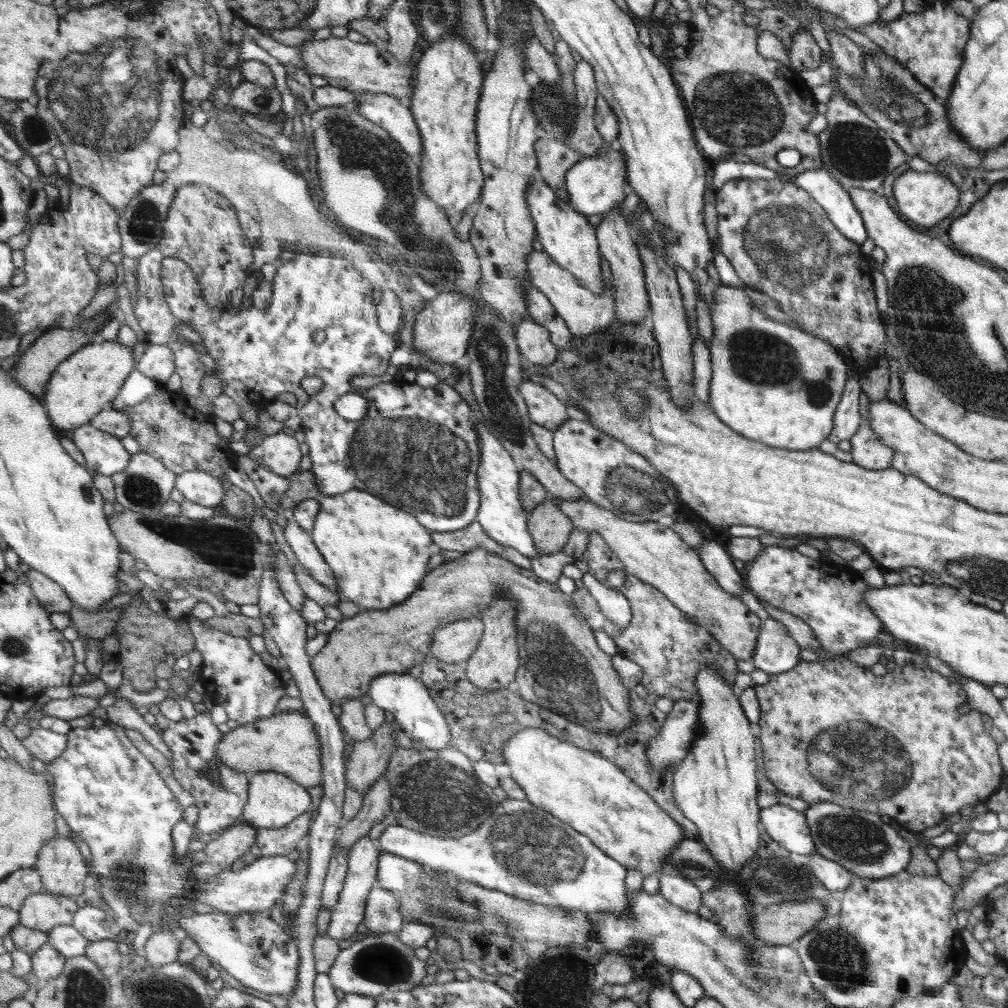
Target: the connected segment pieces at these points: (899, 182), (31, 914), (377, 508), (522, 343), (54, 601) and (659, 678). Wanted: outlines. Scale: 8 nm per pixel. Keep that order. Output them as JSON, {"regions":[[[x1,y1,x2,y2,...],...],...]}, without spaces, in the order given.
{"regions":[[[932,168,925,172,904,172,893,183,893,195,901,215,921,228,938,224,952,214,959,204,959,190,955,184]],[[45,891,28,898,20,912,21,924,49,933,58,925,72,925,80,910,76,898]],[[356,489,334,496,323,496,310,533,320,554,334,571,338,592,342,598,351,600,360,608,374,610,390,609,392,604,406,600,416,590,420,580,426,576,430,556,441,550,431,538,431,531,420,524,412,514,406,514,390,504,384,504,380,498,376,498,376,495,368,491]],[[527,317,519,322,516,338,519,338,519,350,534,369,542,370,557,360,550,331,532,318]],[[31,569,26,573,30,578,32,590,38,596,40,604,48,610,50,614,71,613,75,602,69,596,67,590,58,584,51,576,36,569]],[[631,574,625,576,622,586,614,589,623,594,631,604,632,620,626,628,620,629,620,626,616,626,605,617,586,587,576,589,571,598,583,614,583,618,591,623,592,630,604,631,615,642,618,654,642,668,644,675,640,684,648,692,644,702,655,705,658,699,667,697,672,701,688,700,698,704,703,698,697,688,696,676,702,673,704,668,720,670,724,682,731,687,735,685,738,662,735,656,724,650,719,641,714,640,714,636,710,636,704,628,688,622,688,615,663,591]]]}

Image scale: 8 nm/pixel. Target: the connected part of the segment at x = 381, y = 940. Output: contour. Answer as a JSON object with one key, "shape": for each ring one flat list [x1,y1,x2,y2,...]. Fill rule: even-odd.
{"shape":[[381,933,356,941,337,954,327,972,332,984,345,994,377,997,391,990,407,991,426,976,426,961,414,956,414,949,406,946,395,933]]}

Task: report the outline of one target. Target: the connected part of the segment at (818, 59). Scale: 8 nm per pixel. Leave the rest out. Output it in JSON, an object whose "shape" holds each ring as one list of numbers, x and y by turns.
{"shape":[[809,31,796,33,787,48,787,53,794,72,814,70,822,64,822,49]]}

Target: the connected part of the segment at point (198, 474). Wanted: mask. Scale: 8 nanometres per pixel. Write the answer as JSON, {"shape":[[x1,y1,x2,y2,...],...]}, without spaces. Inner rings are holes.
{"shape":[[202,470,179,475,177,489,183,492,188,500,210,507,222,504,227,496,226,482,218,475]]}

